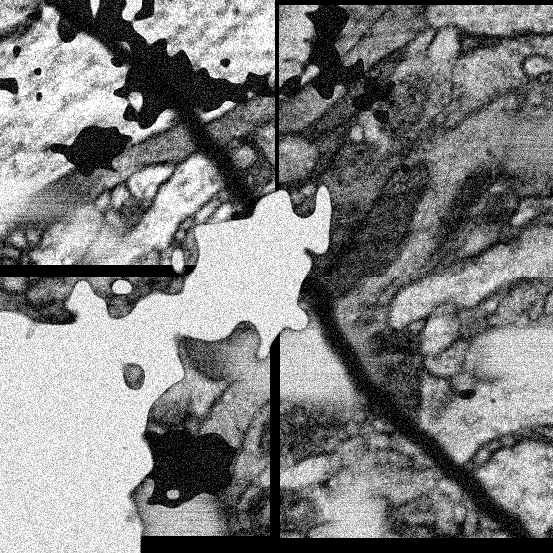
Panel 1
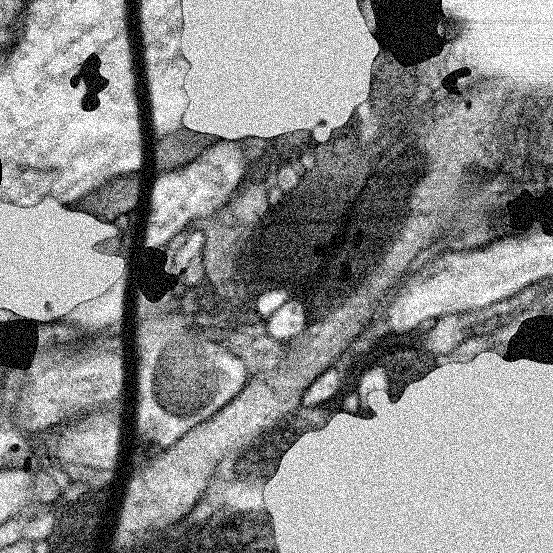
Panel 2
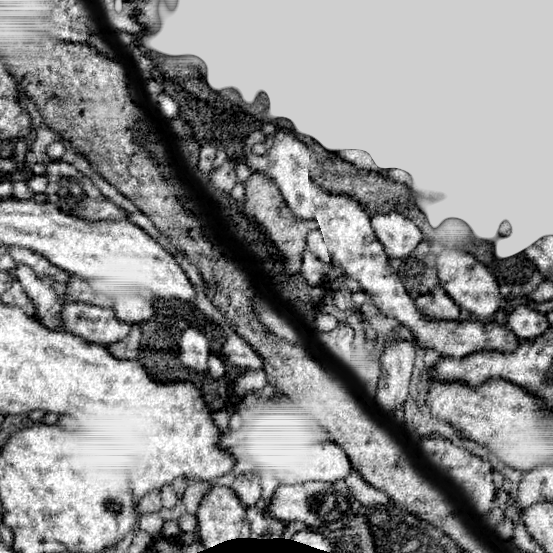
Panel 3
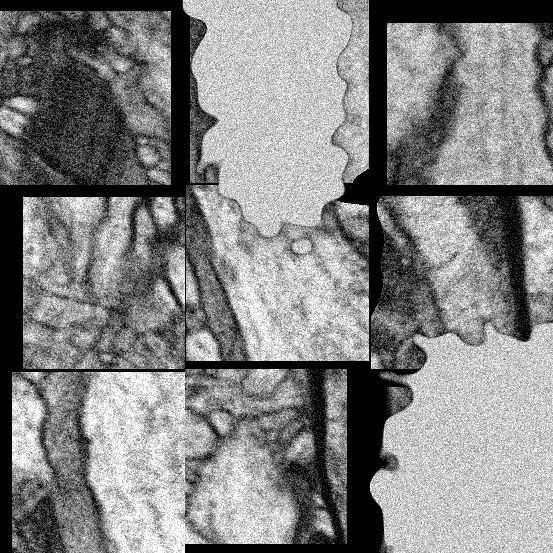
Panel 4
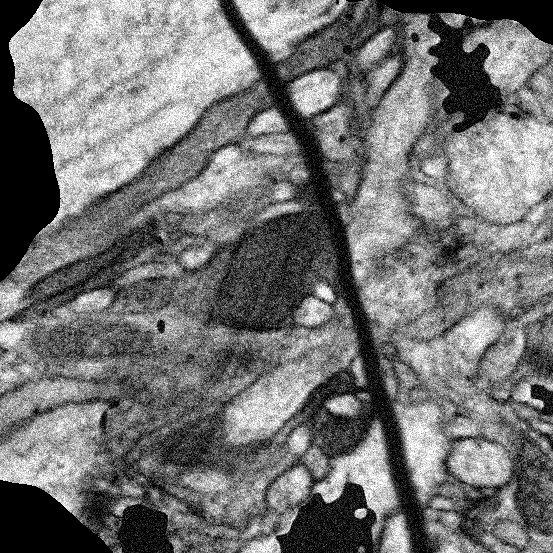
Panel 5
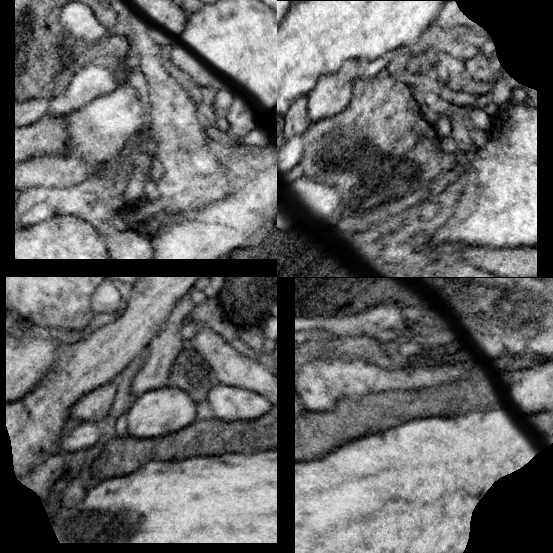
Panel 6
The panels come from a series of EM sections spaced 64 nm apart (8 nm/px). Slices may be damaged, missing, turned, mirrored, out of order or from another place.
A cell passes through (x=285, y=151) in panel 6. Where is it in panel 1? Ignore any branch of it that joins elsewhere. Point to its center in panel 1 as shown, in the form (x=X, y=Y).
(x=443, y=328)

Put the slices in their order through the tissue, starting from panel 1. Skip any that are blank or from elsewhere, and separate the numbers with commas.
1, 2, 3, 4, 5, 6

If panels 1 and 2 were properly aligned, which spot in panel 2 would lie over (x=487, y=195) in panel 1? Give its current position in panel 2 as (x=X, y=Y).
(x=487, y=193)

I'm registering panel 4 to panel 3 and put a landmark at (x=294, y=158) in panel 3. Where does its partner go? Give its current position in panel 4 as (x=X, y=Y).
(x=29, y=455)

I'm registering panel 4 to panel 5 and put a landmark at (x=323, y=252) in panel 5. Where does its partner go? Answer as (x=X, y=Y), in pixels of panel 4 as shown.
(x=45, y=79)

